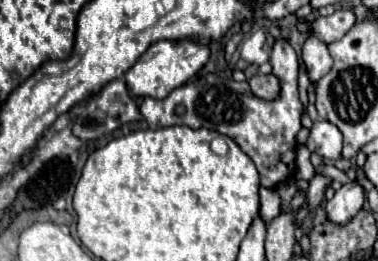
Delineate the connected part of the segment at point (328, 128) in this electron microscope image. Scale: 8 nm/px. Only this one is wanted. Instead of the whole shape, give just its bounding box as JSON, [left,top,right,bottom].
[307,120,343,160]

